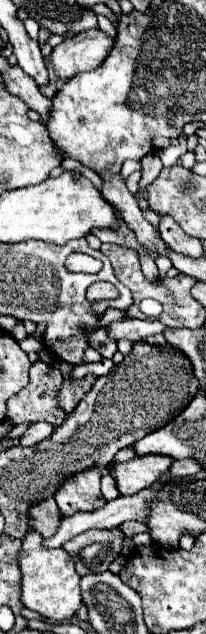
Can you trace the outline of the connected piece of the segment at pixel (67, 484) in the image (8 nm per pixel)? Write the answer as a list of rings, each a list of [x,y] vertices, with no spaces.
[[[87,469],[83,473],[75,473],[71,481],[63,481],[63,485],[59,485],[53,497],[61,515],[101,509],[107,501],[99,491],[99,481],[101,481],[99,469]]]

